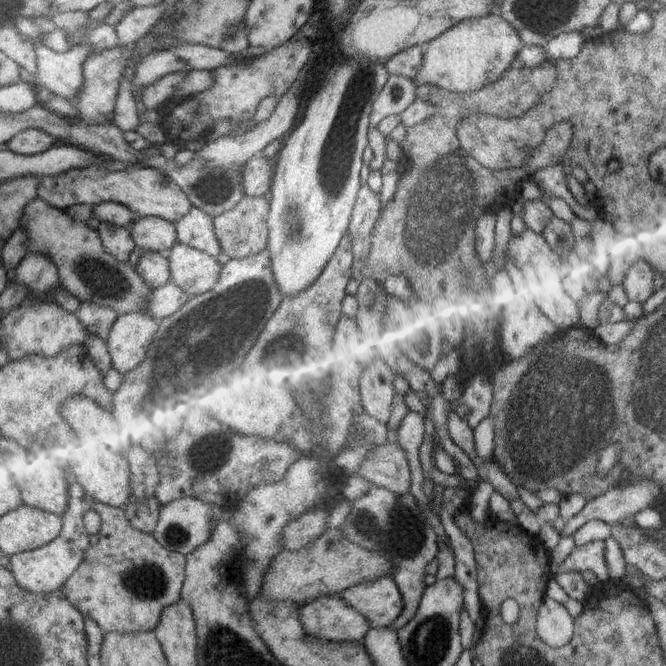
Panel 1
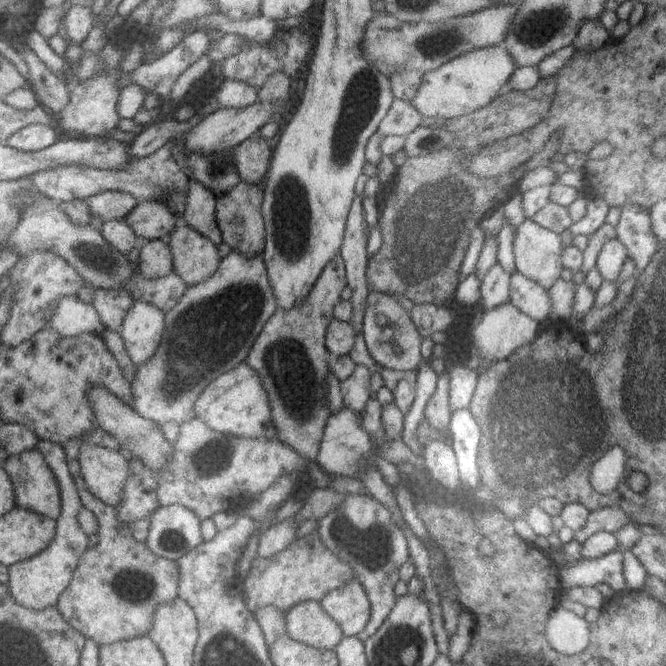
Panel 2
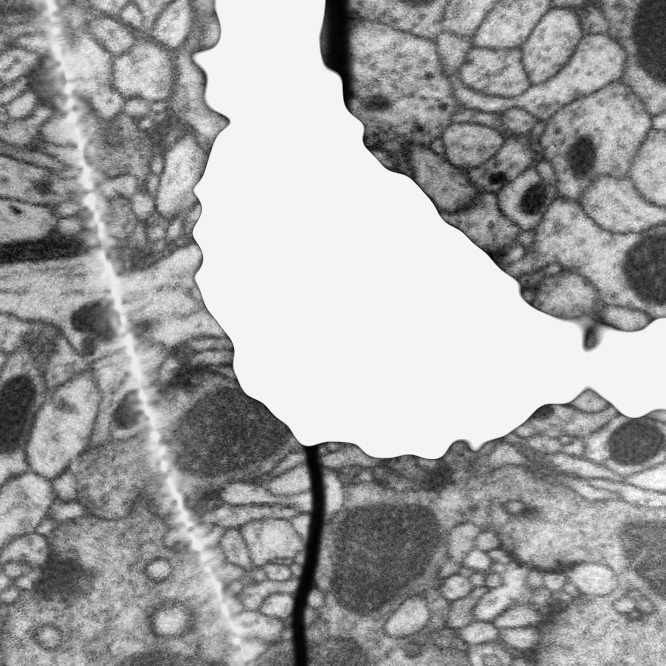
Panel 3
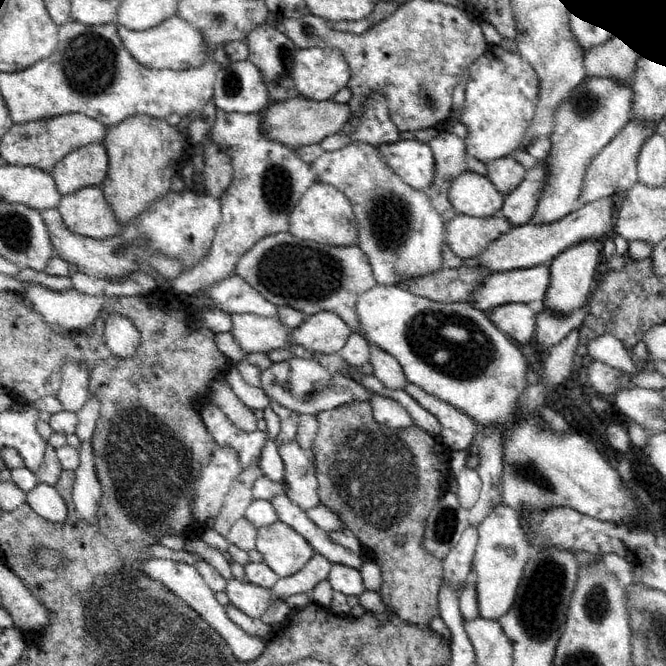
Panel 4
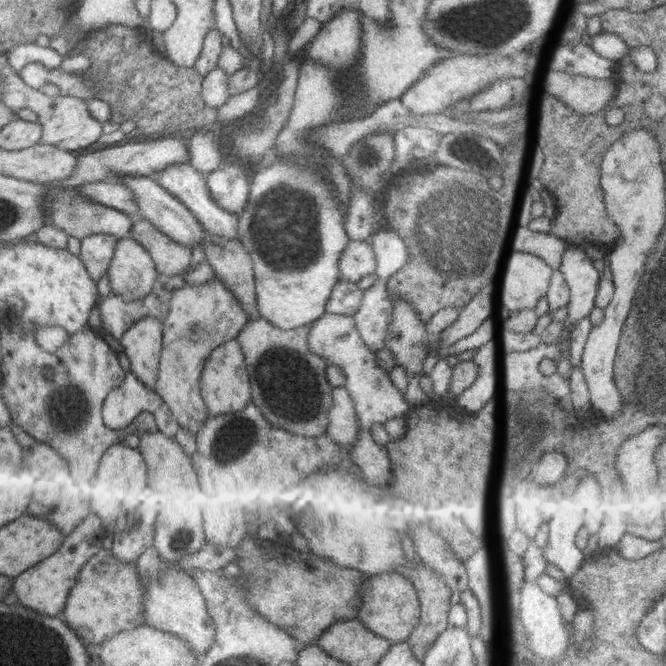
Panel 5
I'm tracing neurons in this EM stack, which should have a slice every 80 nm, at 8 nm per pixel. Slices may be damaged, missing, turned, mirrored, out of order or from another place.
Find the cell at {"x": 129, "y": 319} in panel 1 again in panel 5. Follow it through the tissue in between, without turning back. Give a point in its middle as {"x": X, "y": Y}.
{"x": 143, "y": 344}

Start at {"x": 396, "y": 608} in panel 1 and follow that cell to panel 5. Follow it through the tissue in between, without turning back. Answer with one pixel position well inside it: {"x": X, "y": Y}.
{"x": 390, "y": 609}

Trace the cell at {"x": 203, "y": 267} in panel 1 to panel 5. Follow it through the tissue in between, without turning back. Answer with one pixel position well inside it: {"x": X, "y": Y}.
{"x": 169, "y": 258}

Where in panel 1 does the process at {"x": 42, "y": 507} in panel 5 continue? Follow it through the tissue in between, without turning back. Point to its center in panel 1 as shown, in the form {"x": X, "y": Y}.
{"x": 42, "y": 480}

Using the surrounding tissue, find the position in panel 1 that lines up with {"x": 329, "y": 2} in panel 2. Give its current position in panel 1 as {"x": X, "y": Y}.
{"x": 322, "y": 8}

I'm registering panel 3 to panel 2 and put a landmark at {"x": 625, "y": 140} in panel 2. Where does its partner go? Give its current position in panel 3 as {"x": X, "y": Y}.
{"x": 148, "y": 594}

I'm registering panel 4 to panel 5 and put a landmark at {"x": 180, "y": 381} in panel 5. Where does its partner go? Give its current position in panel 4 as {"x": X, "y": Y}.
{"x": 353, "y": 176}

